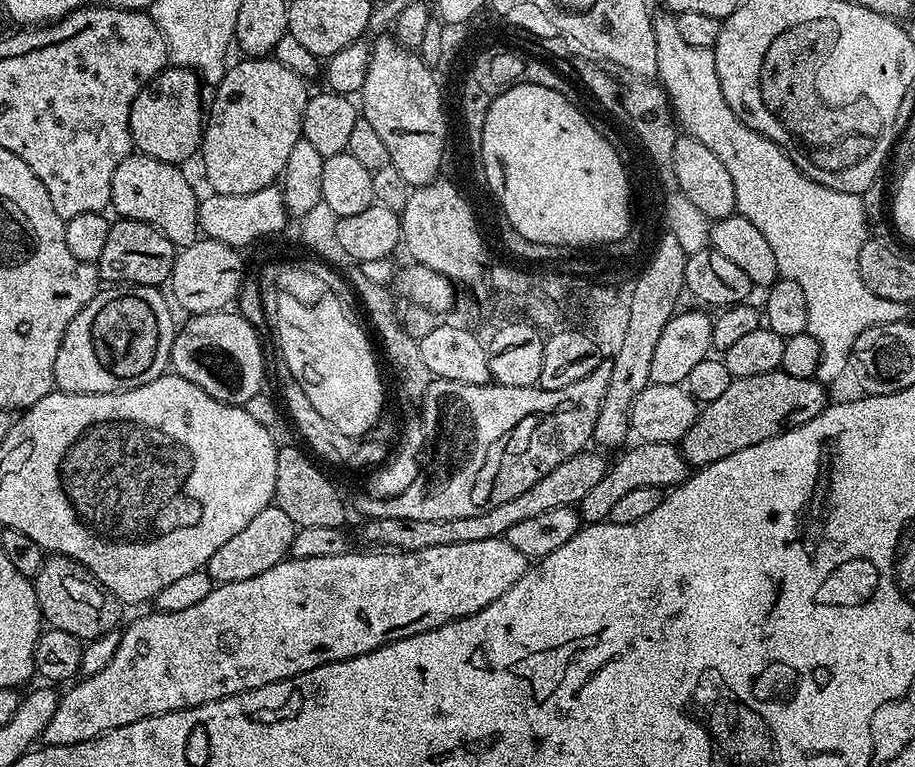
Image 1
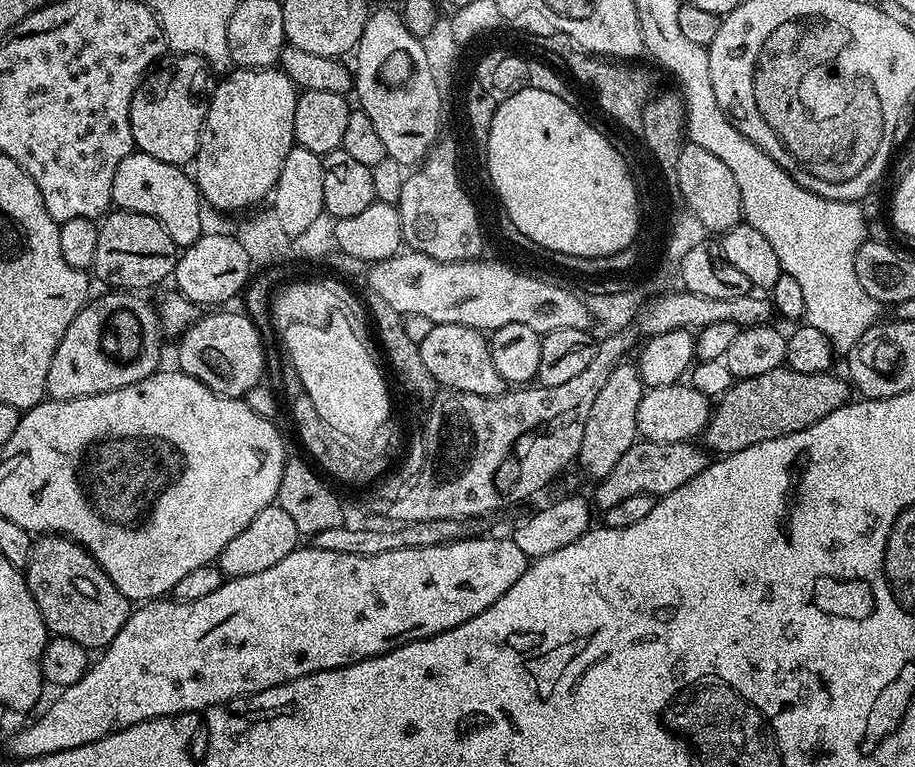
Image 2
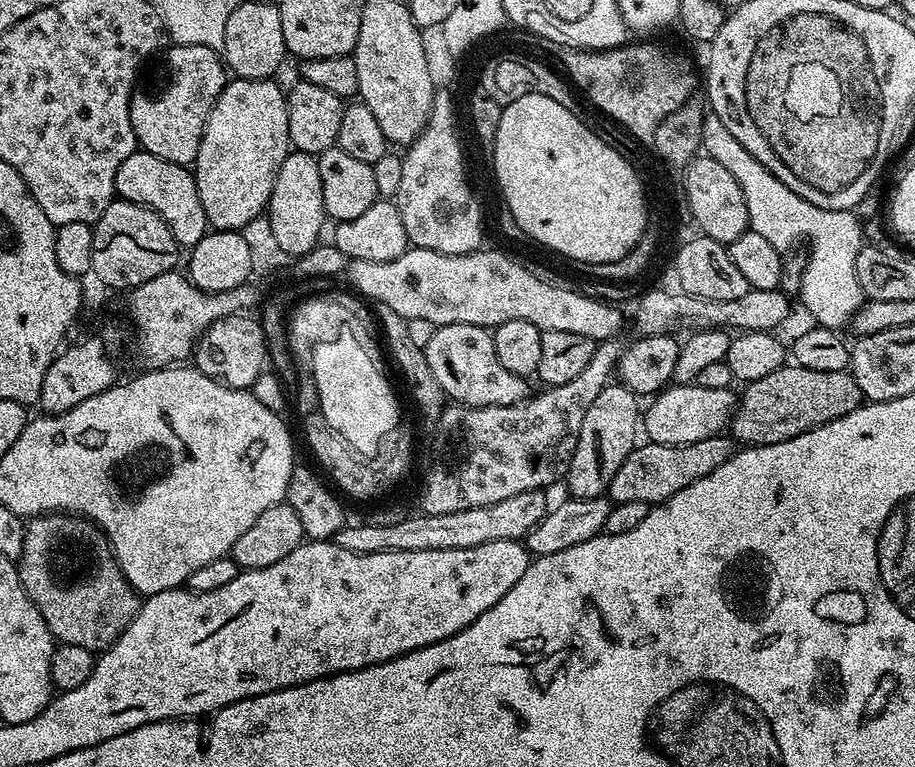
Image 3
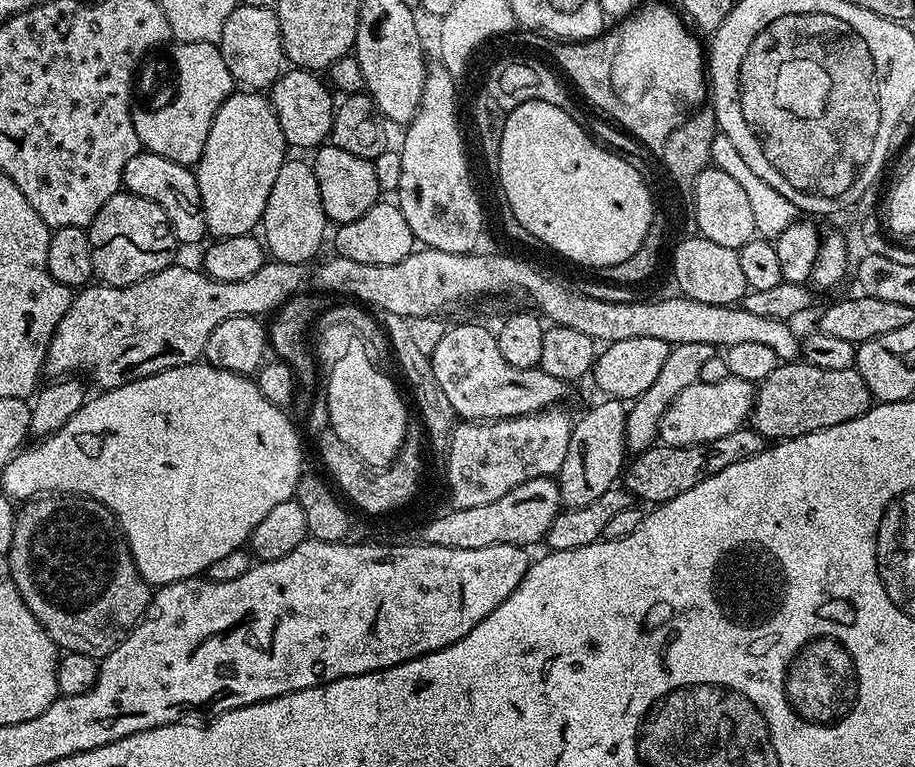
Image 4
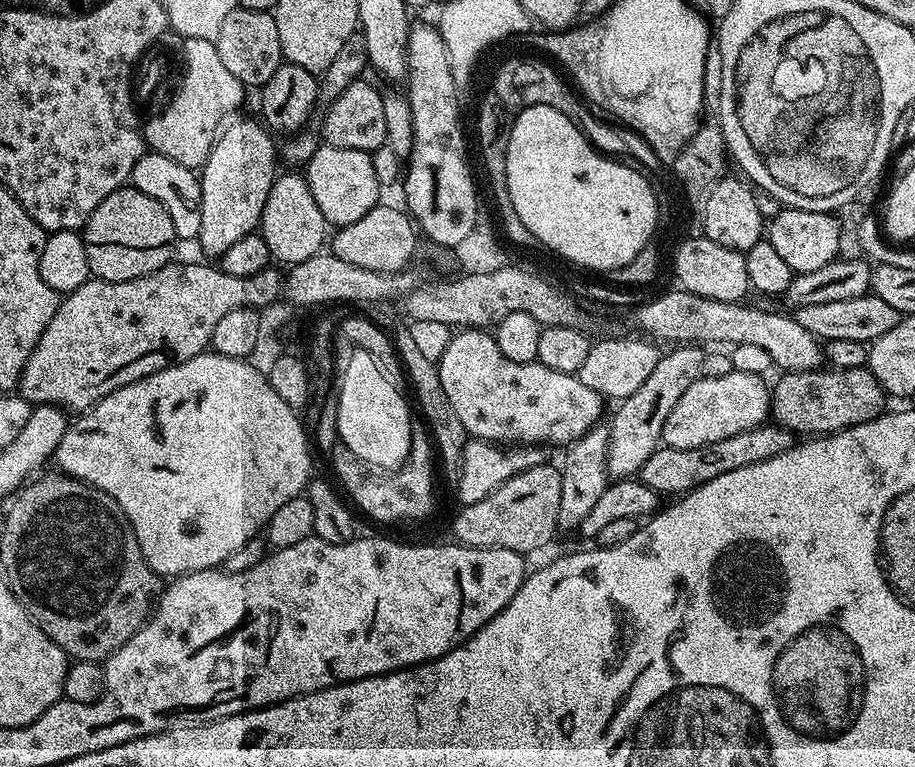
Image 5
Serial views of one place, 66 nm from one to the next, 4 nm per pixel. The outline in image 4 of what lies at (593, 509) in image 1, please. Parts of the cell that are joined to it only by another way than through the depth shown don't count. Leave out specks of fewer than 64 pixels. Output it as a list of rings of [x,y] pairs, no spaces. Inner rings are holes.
[[[751,426],[734,430],[734,434],[726,434],[723,438],[714,438],[714,442],[702,442],[694,446],[657,443],[645,452],[635,453],[627,461],[622,484],[637,501],[645,500],[648,506],[665,504],[670,498],[678,498],[678,494],[686,494],[690,486],[698,486],[698,482],[718,474],[718,470],[726,470],[726,466],[734,466],[734,462],[742,462],[746,458],[754,458],[754,454],[758,454],[765,446],[764,436]]]

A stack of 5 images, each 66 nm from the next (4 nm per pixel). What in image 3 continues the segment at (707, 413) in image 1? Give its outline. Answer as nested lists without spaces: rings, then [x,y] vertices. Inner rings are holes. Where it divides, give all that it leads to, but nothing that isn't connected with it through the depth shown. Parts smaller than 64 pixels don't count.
[[[795,362],[785,363],[764,378],[745,383],[742,390],[744,393],[739,393],[730,421],[730,435],[744,446],[798,438],[798,434],[850,414],[850,410],[862,403],[858,382],[851,371],[806,370]]]

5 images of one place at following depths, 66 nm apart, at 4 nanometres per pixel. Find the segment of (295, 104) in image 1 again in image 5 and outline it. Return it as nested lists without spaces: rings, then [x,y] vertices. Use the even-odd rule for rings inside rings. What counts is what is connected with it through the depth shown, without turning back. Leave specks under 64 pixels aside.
[[[233,119],[216,137],[216,145],[210,150],[208,161],[199,173],[202,186],[202,230],[198,237],[198,245],[200,244],[201,250],[212,258],[219,258],[230,246],[234,246],[234,242],[253,235],[261,227],[263,207],[266,206],[272,181],[278,175],[278,144],[276,148],[275,142],[272,141],[273,133],[259,119],[235,120]]]

